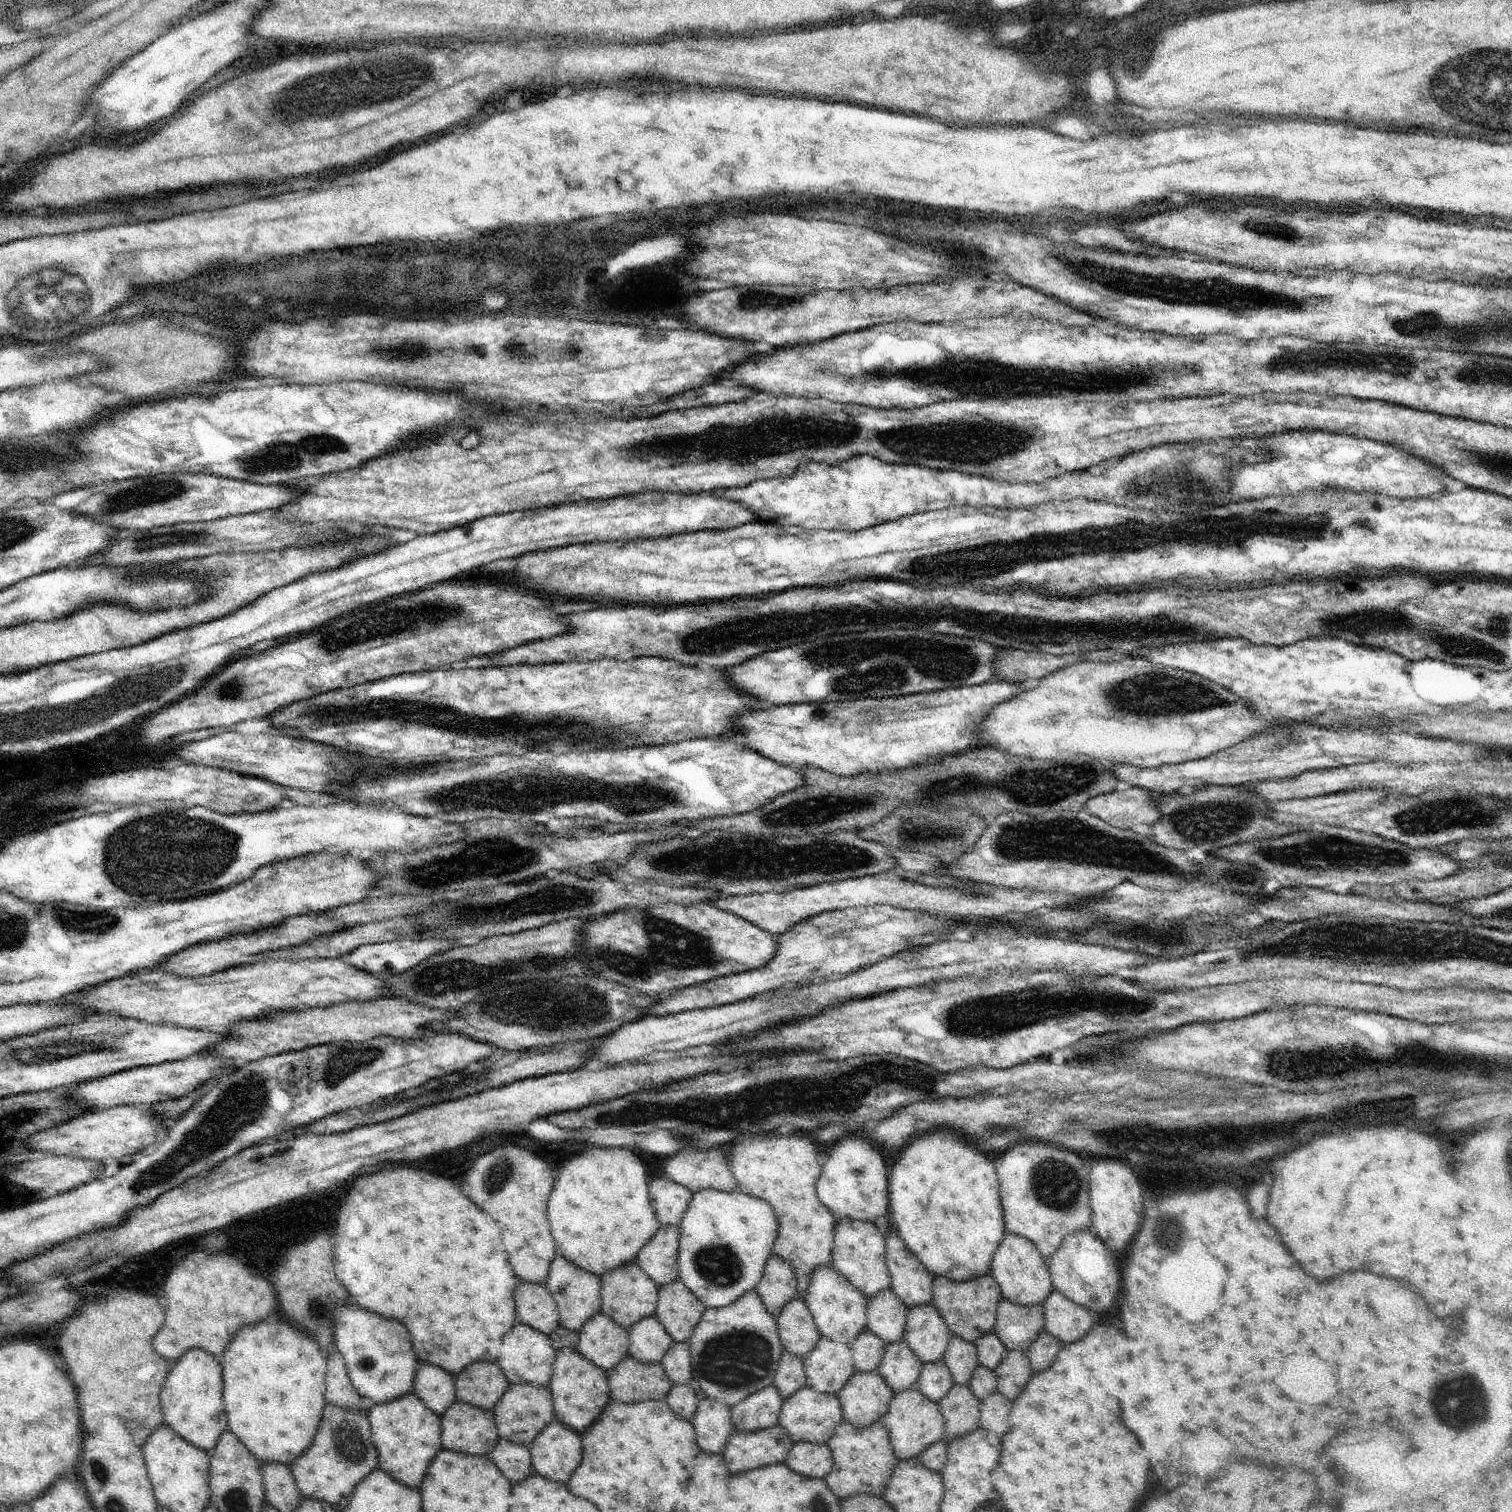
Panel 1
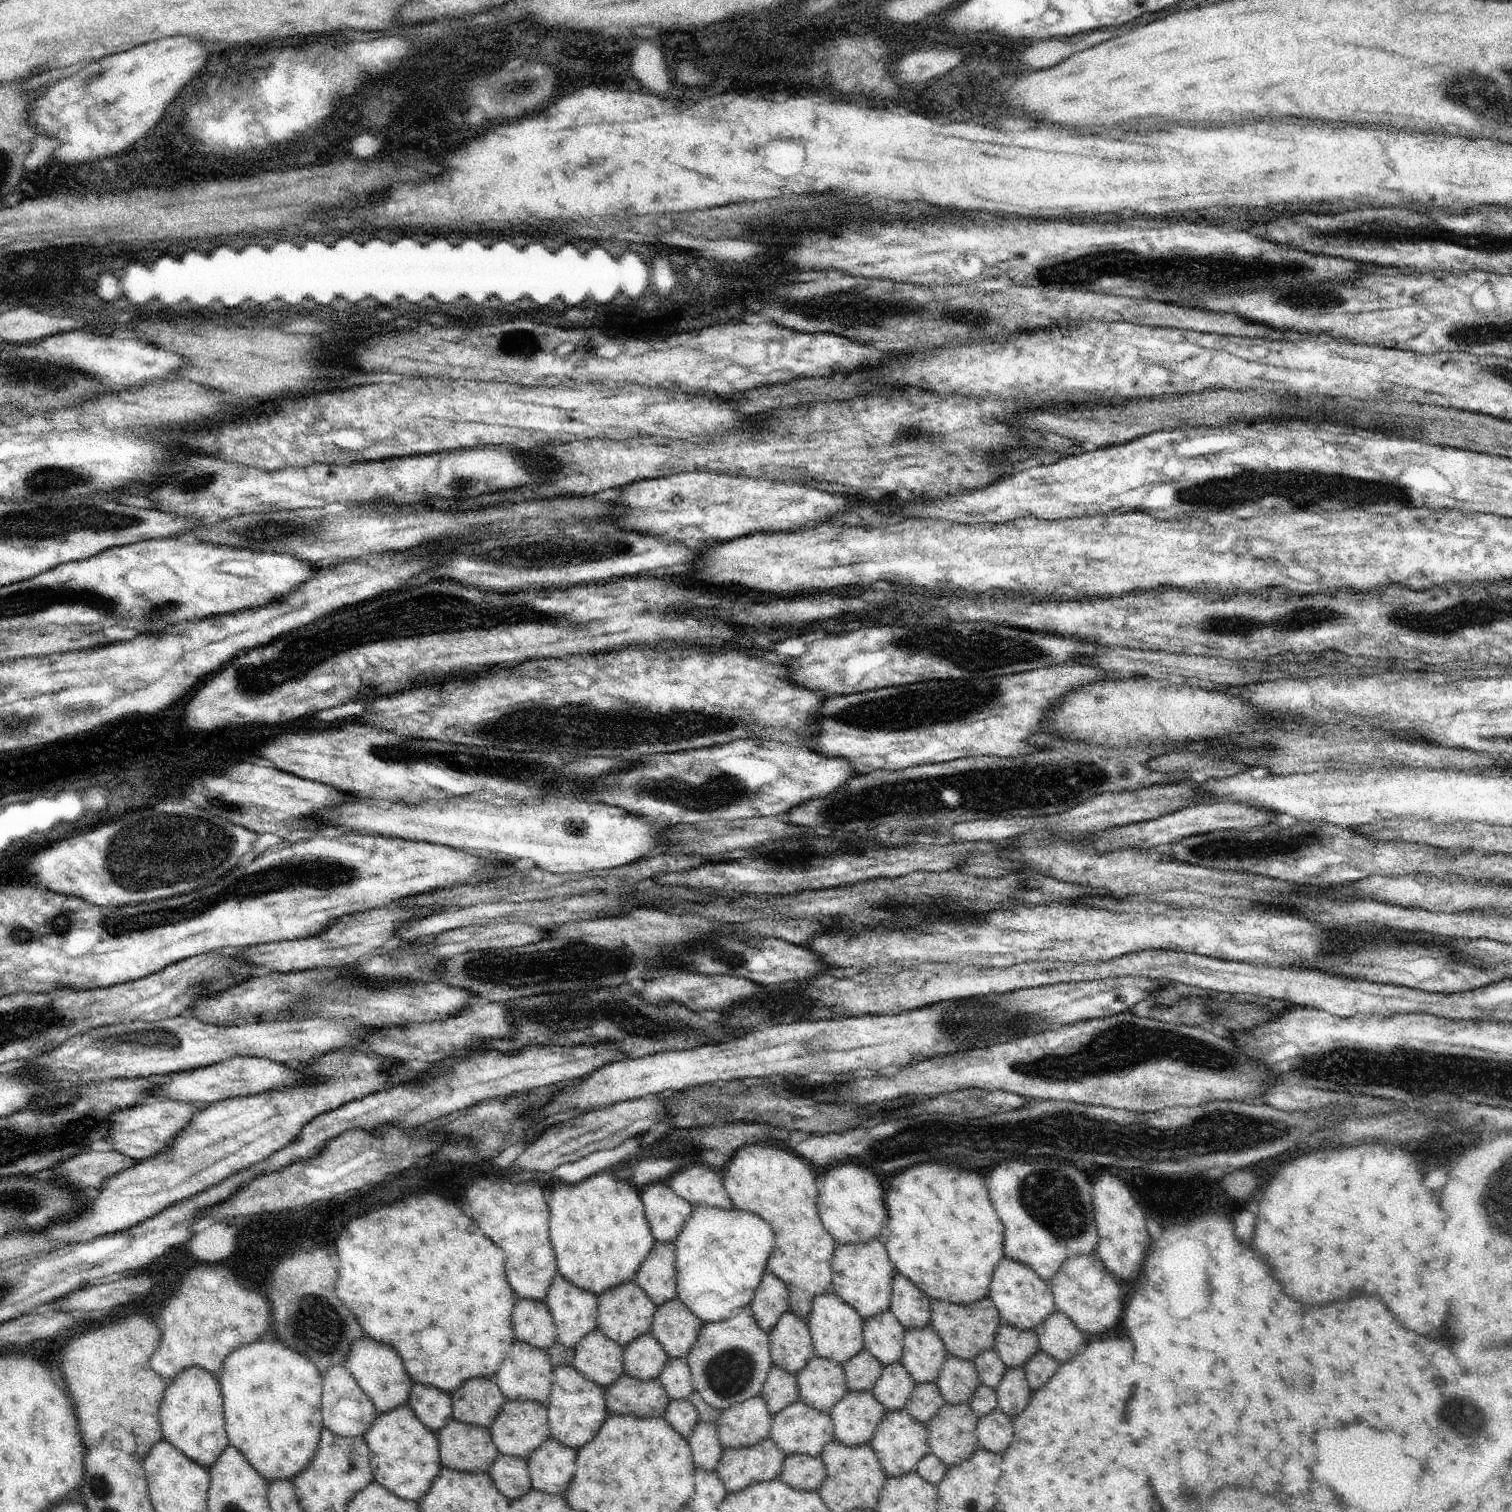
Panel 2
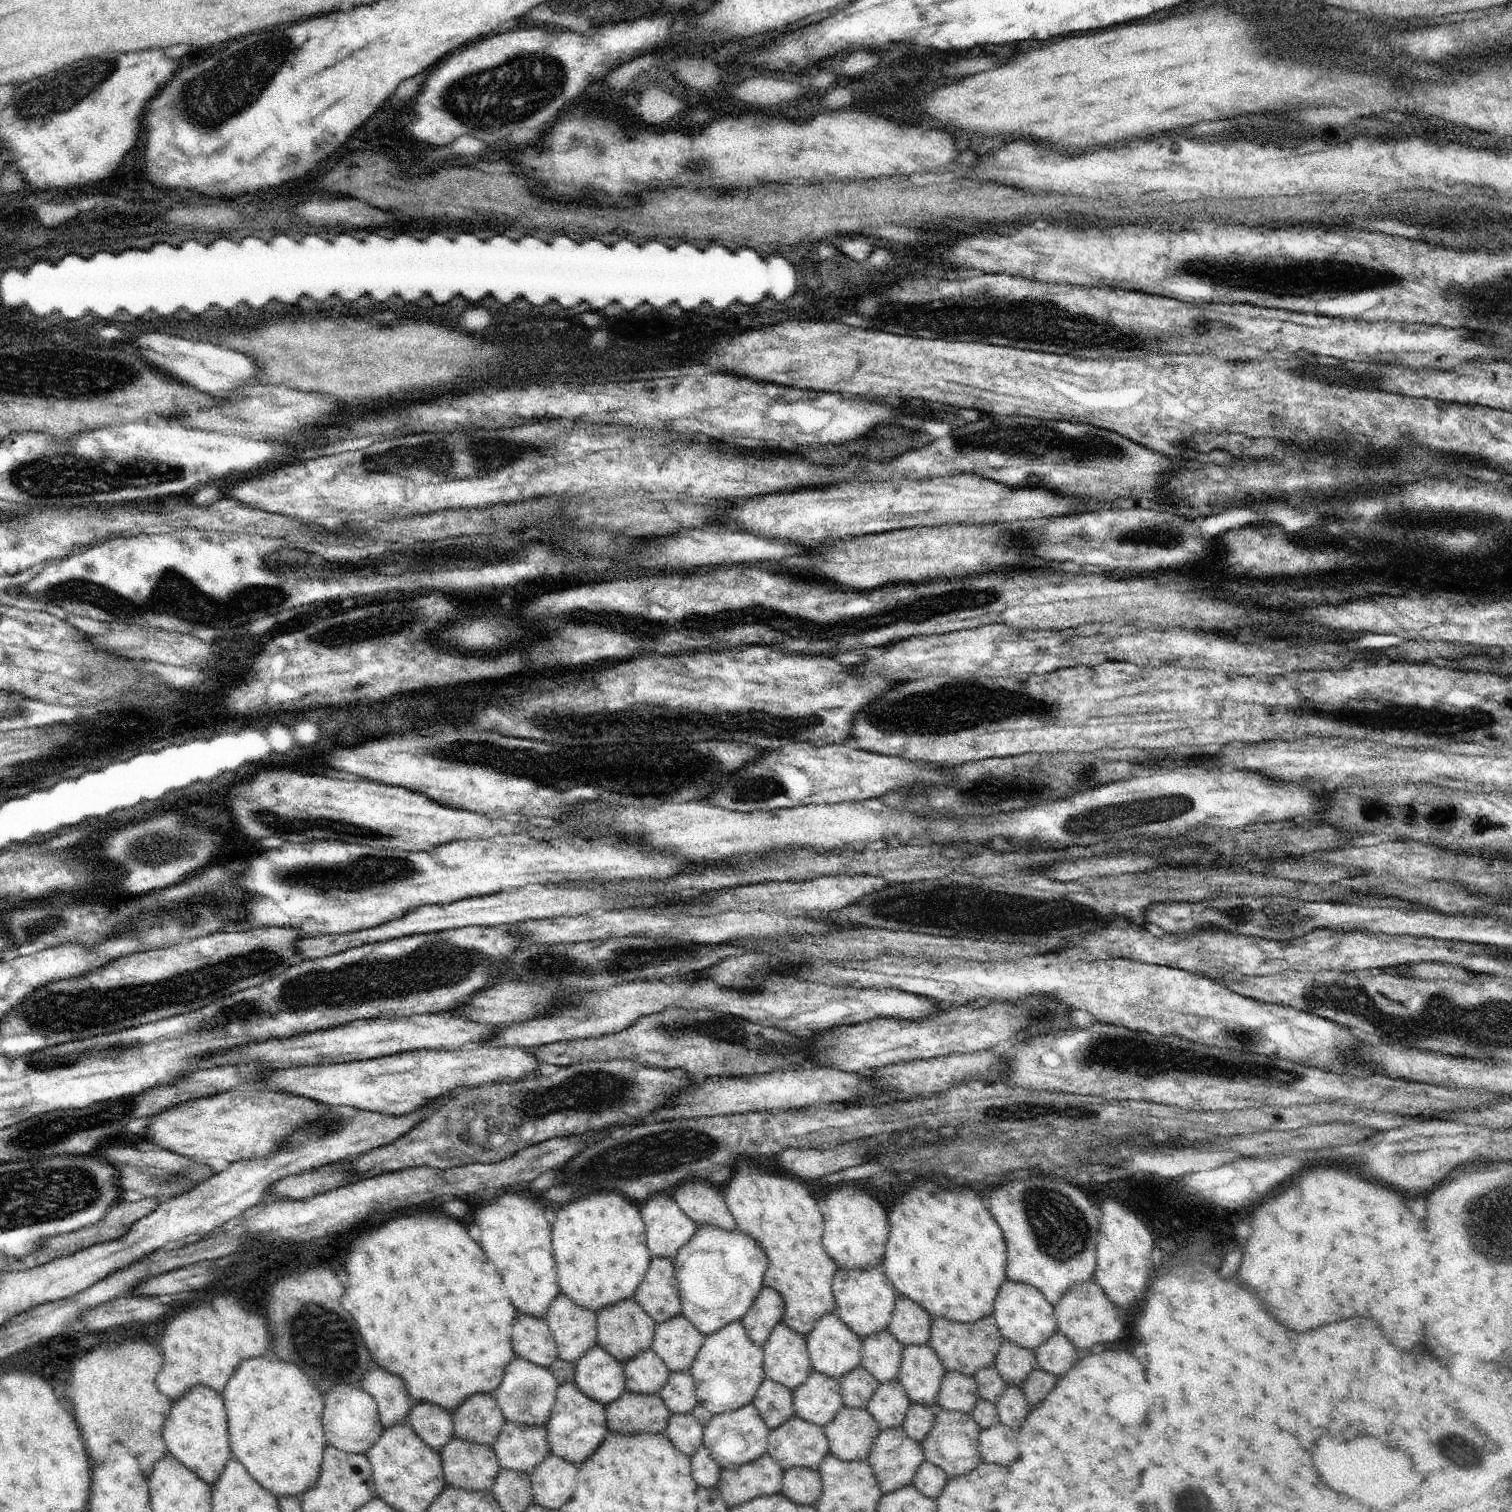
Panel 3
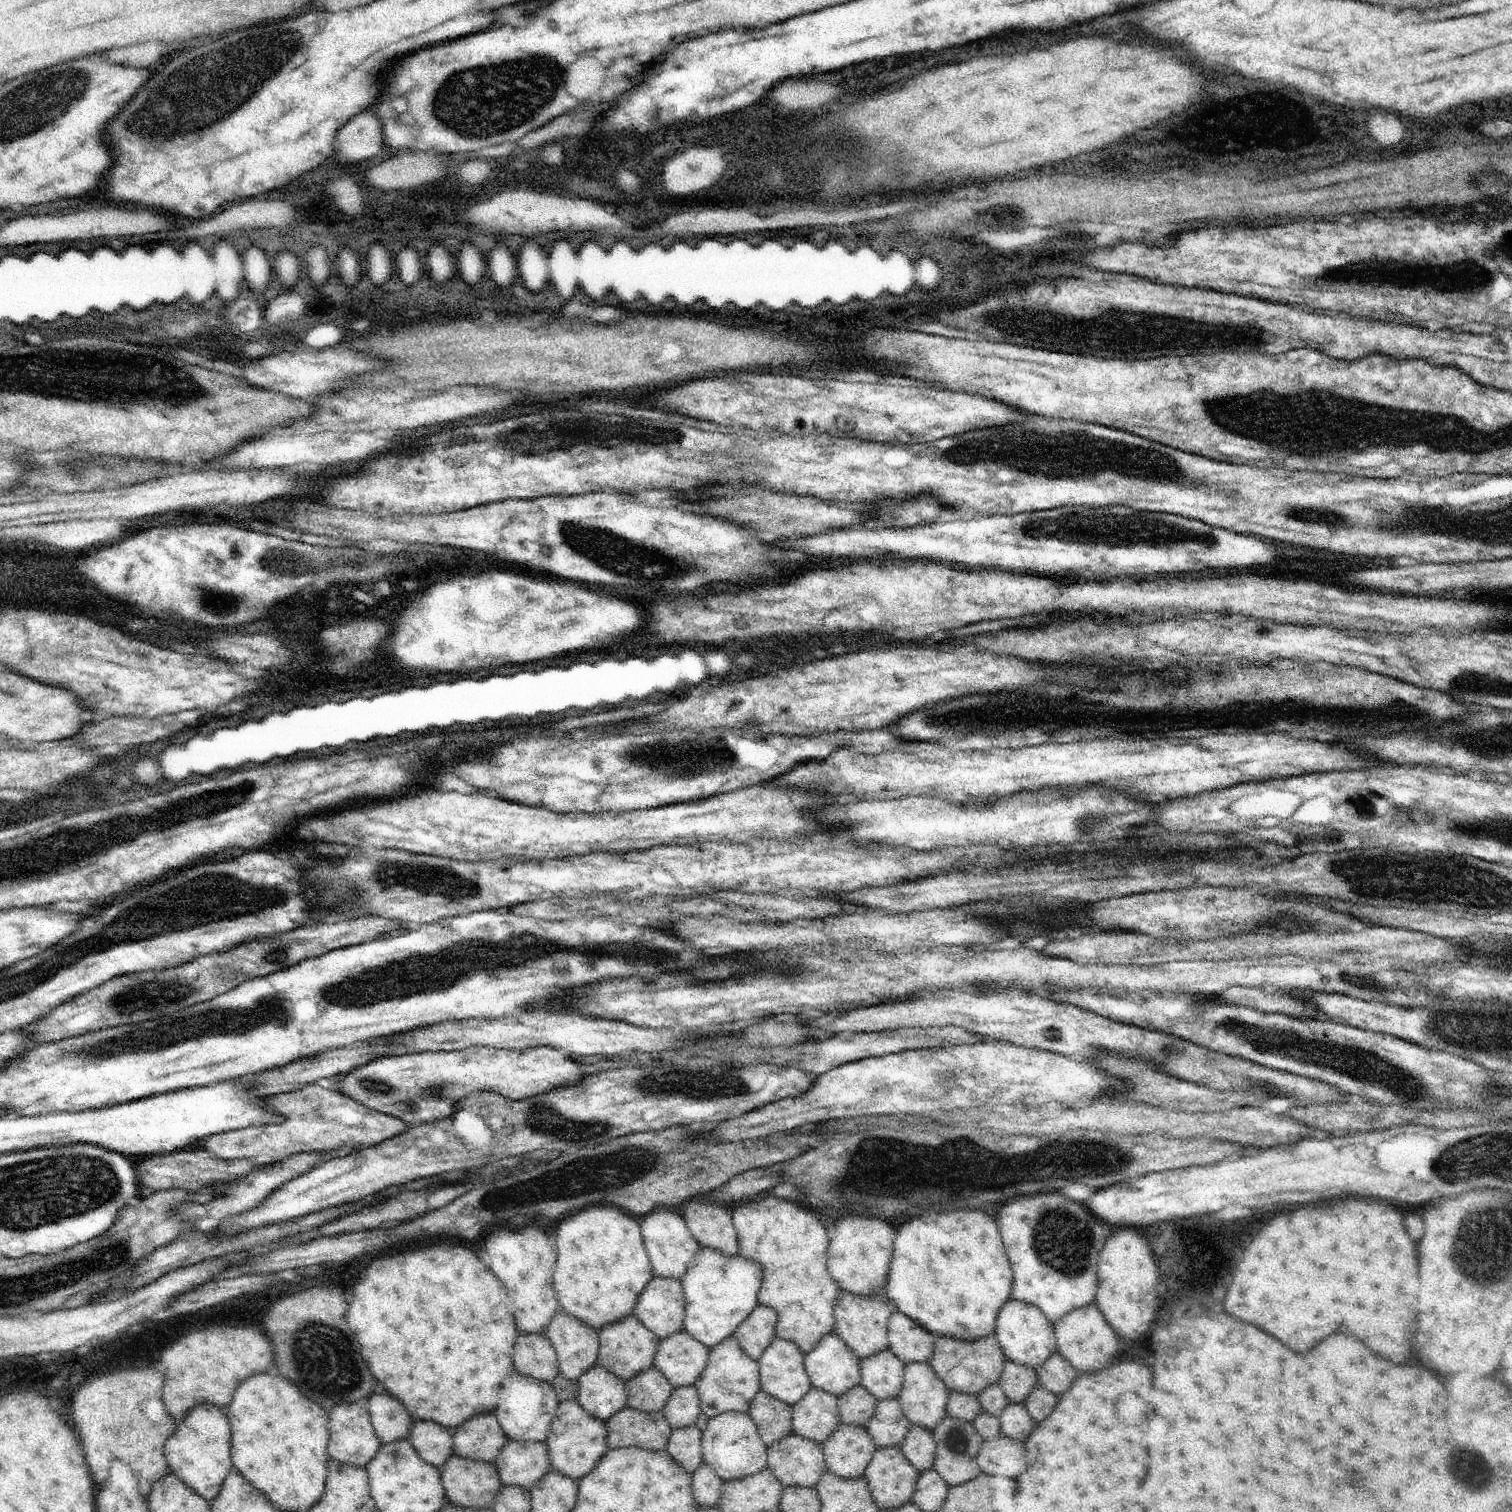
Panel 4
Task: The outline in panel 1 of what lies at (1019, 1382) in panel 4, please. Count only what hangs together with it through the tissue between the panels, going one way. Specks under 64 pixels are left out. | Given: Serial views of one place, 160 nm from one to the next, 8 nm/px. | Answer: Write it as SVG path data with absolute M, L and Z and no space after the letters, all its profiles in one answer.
M1002 1298L997 1306L993 1330L1006 1351L1024 1351L1044 1330L1044 1313L1042 1303L1024 1306Z

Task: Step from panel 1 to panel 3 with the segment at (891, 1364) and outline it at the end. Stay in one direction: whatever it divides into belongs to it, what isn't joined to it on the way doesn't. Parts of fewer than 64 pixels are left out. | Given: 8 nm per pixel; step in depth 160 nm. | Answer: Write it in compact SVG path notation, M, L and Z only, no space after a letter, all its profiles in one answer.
M896 1379L880 1383L866 1406L882 1431L902 1426L911 1400Z

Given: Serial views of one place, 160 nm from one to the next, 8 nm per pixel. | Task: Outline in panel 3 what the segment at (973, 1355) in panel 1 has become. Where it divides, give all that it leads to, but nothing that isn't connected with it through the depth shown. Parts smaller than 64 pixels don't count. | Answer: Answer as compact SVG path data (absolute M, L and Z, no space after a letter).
M945 1371L936 1404L942 1409L970 1414L978 1397L978 1383L974 1376Z

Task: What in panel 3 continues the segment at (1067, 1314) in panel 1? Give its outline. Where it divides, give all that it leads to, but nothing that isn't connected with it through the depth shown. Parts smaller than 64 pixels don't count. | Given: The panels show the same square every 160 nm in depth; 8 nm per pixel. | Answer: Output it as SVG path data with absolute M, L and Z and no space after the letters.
M1056 1330L1043 1345L1034 1350L1039 1367L1060 1378L1066 1374L1078 1360L1079 1350Z

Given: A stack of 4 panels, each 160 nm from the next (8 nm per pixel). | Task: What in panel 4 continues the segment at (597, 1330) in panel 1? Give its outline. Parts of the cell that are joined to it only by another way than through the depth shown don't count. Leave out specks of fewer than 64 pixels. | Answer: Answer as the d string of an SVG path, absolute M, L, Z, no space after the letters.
M592 1366L577 1382L576 1401L588 1415L607 1423L627 1406L627 1384L602 1366Z

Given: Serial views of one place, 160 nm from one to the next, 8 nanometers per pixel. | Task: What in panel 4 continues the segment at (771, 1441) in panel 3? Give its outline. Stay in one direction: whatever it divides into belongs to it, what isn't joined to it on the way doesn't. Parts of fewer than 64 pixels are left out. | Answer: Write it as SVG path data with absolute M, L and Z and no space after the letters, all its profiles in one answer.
M794 1433L767 1450L767 1468L784 1488L816 1488L827 1471L821 1444Z

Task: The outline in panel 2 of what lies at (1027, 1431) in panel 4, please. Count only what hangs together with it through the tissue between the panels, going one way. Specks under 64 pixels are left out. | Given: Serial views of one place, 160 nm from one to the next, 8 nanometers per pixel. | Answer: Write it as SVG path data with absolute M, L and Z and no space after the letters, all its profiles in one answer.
M1023 1367L1006 1369L995 1391L997 1392L997 1407L1004 1414L1009 1414L1012 1419L1026 1408L1032 1393Z

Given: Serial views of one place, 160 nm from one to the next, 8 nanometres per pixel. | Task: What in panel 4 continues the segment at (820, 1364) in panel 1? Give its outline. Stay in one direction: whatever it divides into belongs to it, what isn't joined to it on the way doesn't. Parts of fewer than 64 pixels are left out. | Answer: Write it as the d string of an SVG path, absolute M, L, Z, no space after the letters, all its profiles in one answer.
M811 1387L800 1402L791 1406L793 1433L816 1444L826 1442L841 1424L838 1404L834 1394Z

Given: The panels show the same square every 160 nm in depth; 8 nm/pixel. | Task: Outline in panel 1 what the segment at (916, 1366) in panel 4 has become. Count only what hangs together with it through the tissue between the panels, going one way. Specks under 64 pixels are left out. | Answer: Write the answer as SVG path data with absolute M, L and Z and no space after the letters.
M931 1302L908 1307L905 1327L904 1340L924 1364L944 1358L954 1334Z

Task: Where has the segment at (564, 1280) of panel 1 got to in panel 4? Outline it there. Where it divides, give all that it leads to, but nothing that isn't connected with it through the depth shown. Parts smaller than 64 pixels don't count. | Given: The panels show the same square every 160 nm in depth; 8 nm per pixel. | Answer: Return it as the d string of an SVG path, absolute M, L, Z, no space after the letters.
M559 1311L545 1333L557 1356L559 1373L572 1382L578 1382L592 1366L597 1365L599 1332L578 1322L578 1318Z

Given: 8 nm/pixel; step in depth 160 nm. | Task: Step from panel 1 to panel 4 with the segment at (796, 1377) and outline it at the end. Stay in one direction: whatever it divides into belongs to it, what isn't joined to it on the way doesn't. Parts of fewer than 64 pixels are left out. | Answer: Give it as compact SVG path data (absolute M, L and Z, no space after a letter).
M760 1390L752 1400L747 1414L756 1424L760 1439L767 1449L780 1442L784 1436L793 1433L791 1406L770 1398L764 1390Z

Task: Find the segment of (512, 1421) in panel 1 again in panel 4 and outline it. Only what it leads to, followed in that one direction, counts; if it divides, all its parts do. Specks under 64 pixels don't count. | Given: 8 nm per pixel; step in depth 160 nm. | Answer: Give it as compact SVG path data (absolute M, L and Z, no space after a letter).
M510 1439L494 1462L503 1486L522 1486L531 1491L551 1470L546 1441Z

